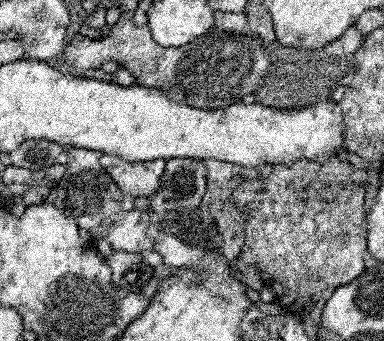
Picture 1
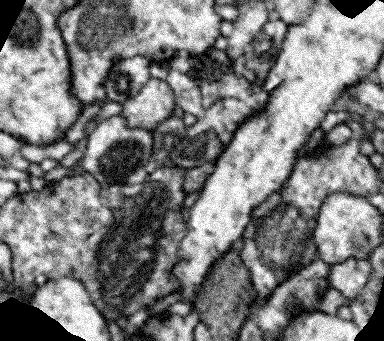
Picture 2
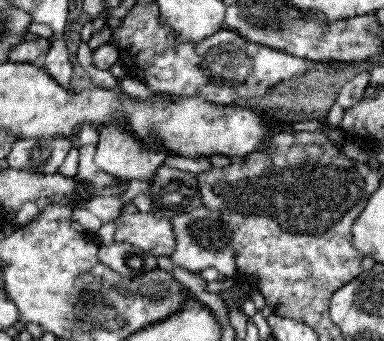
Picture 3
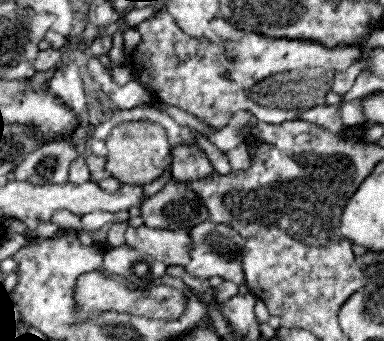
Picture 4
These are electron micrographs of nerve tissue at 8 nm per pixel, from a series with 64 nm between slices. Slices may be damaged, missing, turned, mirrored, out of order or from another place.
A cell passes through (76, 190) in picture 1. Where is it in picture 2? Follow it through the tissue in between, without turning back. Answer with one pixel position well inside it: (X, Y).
(213, 70)

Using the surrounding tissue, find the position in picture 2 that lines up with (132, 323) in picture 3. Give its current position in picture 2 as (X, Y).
(72, 56)

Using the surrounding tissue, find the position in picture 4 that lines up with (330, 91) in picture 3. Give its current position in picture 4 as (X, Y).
(322, 81)

